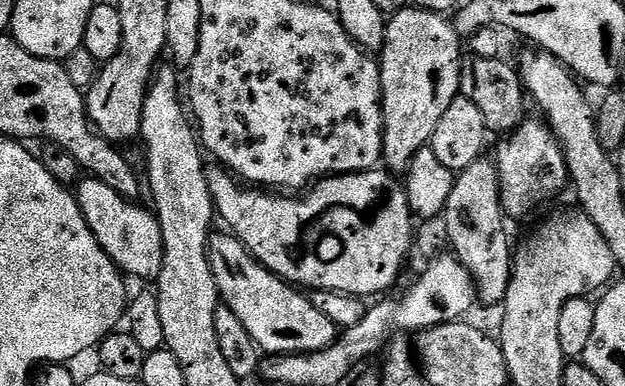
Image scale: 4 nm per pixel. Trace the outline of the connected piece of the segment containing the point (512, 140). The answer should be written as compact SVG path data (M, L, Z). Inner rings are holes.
M526 118L497 144L495 163L499 174L501 205L506 217L529 216L553 200L569 184L569 171L561 144L544 119Z

